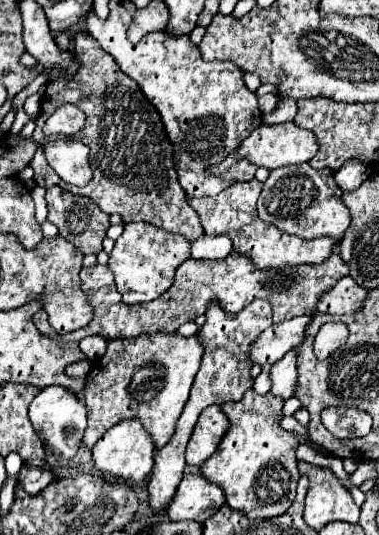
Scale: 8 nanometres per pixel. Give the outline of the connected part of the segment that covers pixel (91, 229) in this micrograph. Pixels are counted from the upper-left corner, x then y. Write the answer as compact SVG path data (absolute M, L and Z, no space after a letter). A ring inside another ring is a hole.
M53 186L51 190L47 190L45 198L47 198L47 208L49 208L47 220L59 228L59 234L65 240L75 244L83 254L101 252L101 242L103 242L105 232L109 228L109 216L97 204L93 204L85 196L79 196L79 200L73 200L73 196L63 192L59 186Z

